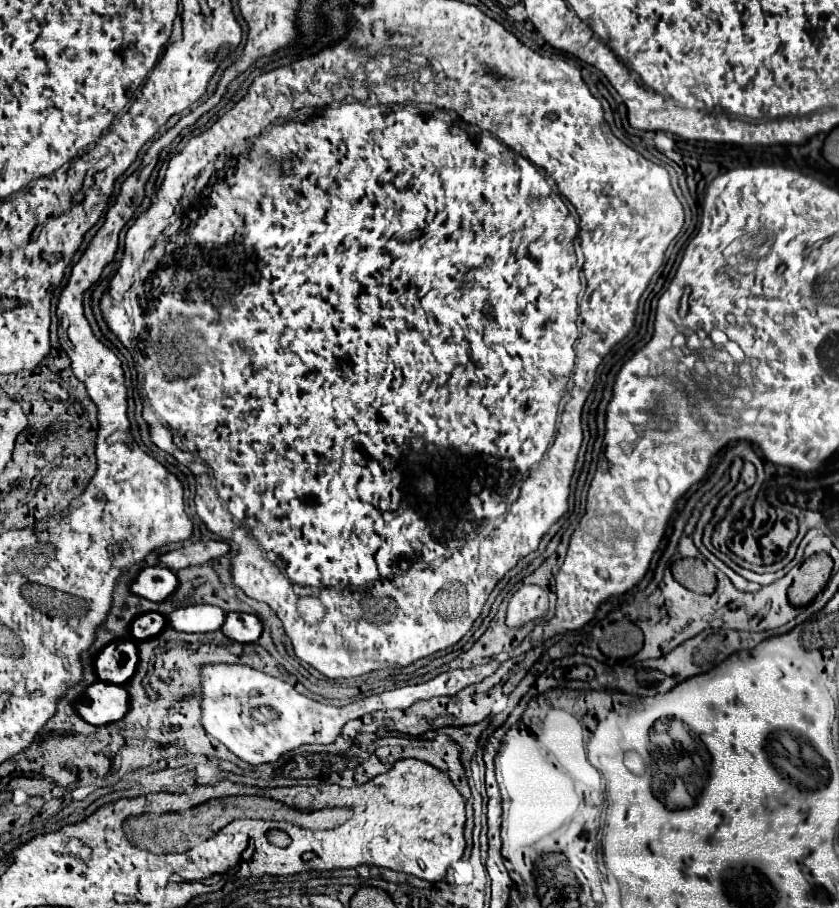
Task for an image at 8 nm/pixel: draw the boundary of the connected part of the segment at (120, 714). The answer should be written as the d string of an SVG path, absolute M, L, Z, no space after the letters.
M97 681L89 685L87 695L75 701L77 715L91 725L105 725L125 717L129 709L129 695L121 685Z

